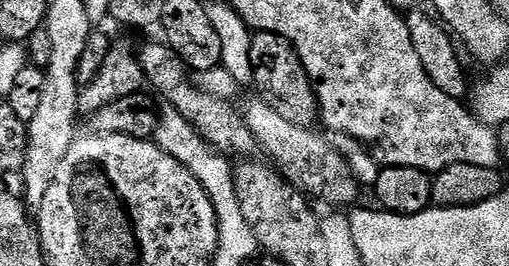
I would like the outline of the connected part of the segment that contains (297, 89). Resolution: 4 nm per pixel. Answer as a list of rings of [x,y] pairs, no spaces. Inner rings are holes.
[[[256,32],[251,38],[249,59],[253,59],[251,76],[258,96],[262,97],[273,111],[278,111],[289,123],[314,126],[320,120],[319,96],[315,93],[315,82],[305,71],[295,46],[276,33]]]

